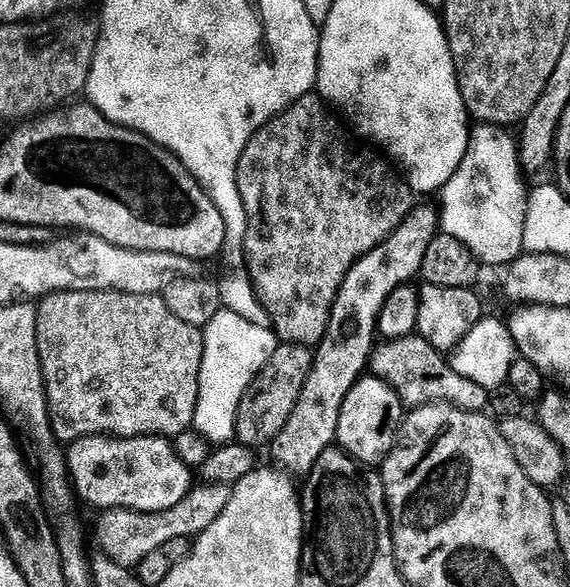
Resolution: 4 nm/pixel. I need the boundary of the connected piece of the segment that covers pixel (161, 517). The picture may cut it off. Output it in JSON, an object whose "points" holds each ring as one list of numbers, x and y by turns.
{"points":[[203,484,191,487,189,494,172,510,163,512,129,512,126,508,111,508,103,511,94,528,94,536,102,547,101,555,116,561,120,566,131,570,137,569,138,564,152,550,160,550,164,542,172,542,172,538,190,540,197,538,202,532,212,526,220,514,224,514,224,506,228,506,232,488,228,484]]}

